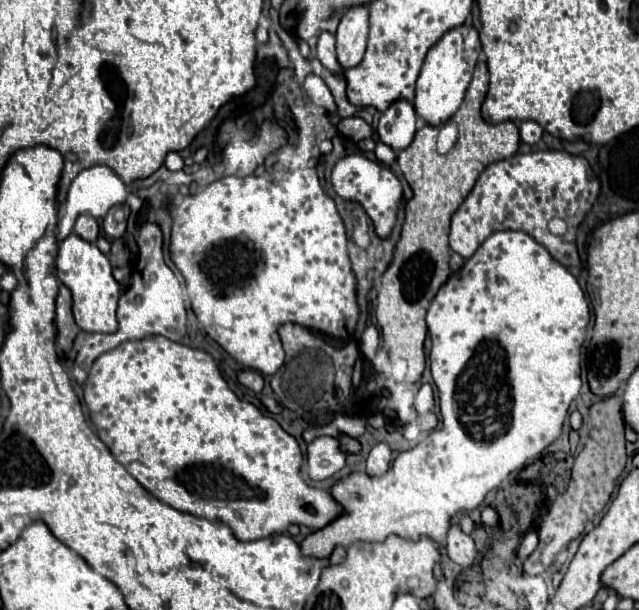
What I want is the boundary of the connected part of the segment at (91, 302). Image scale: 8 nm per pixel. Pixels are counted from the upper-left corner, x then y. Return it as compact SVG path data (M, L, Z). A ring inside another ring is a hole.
M71 232L61 244L57 252L57 276L73 294L73 316L81 330L87 332L115 332L117 330L117 300L119 300L119 284L111 276L109 258L97 248L97 244L83 240L75 232Z

